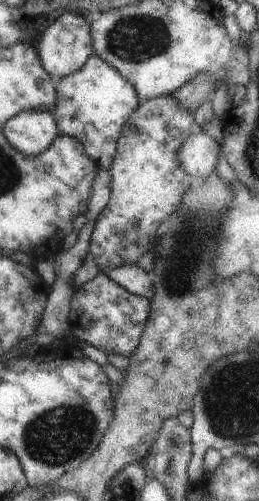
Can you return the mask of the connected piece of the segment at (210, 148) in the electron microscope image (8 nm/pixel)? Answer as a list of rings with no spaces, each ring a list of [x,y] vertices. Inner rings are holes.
[[[196,130],[184,138],[176,155],[187,174],[207,177],[216,170],[220,153],[221,144],[209,134]]]

